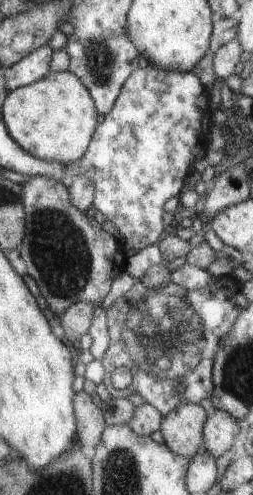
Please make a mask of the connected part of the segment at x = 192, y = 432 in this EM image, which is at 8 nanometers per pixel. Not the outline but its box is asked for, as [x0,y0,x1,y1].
[160,403,207,460]

